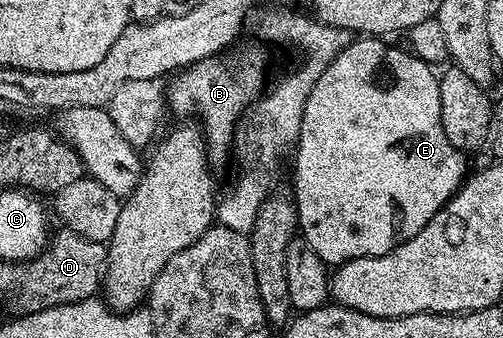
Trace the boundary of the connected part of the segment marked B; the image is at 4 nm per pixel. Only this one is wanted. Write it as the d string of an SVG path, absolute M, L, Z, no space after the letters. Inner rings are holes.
M243 50L231 61L229 66L223 66L222 57L210 57L202 62L193 63L186 69L181 69L170 79L165 90L165 102L175 114L180 114L180 119L187 120L190 114L196 114L200 118L201 129L205 139L207 157L212 163L228 161L233 150L233 139L235 137L235 123L238 122L243 111L264 93L263 86L263 56L257 50Z

